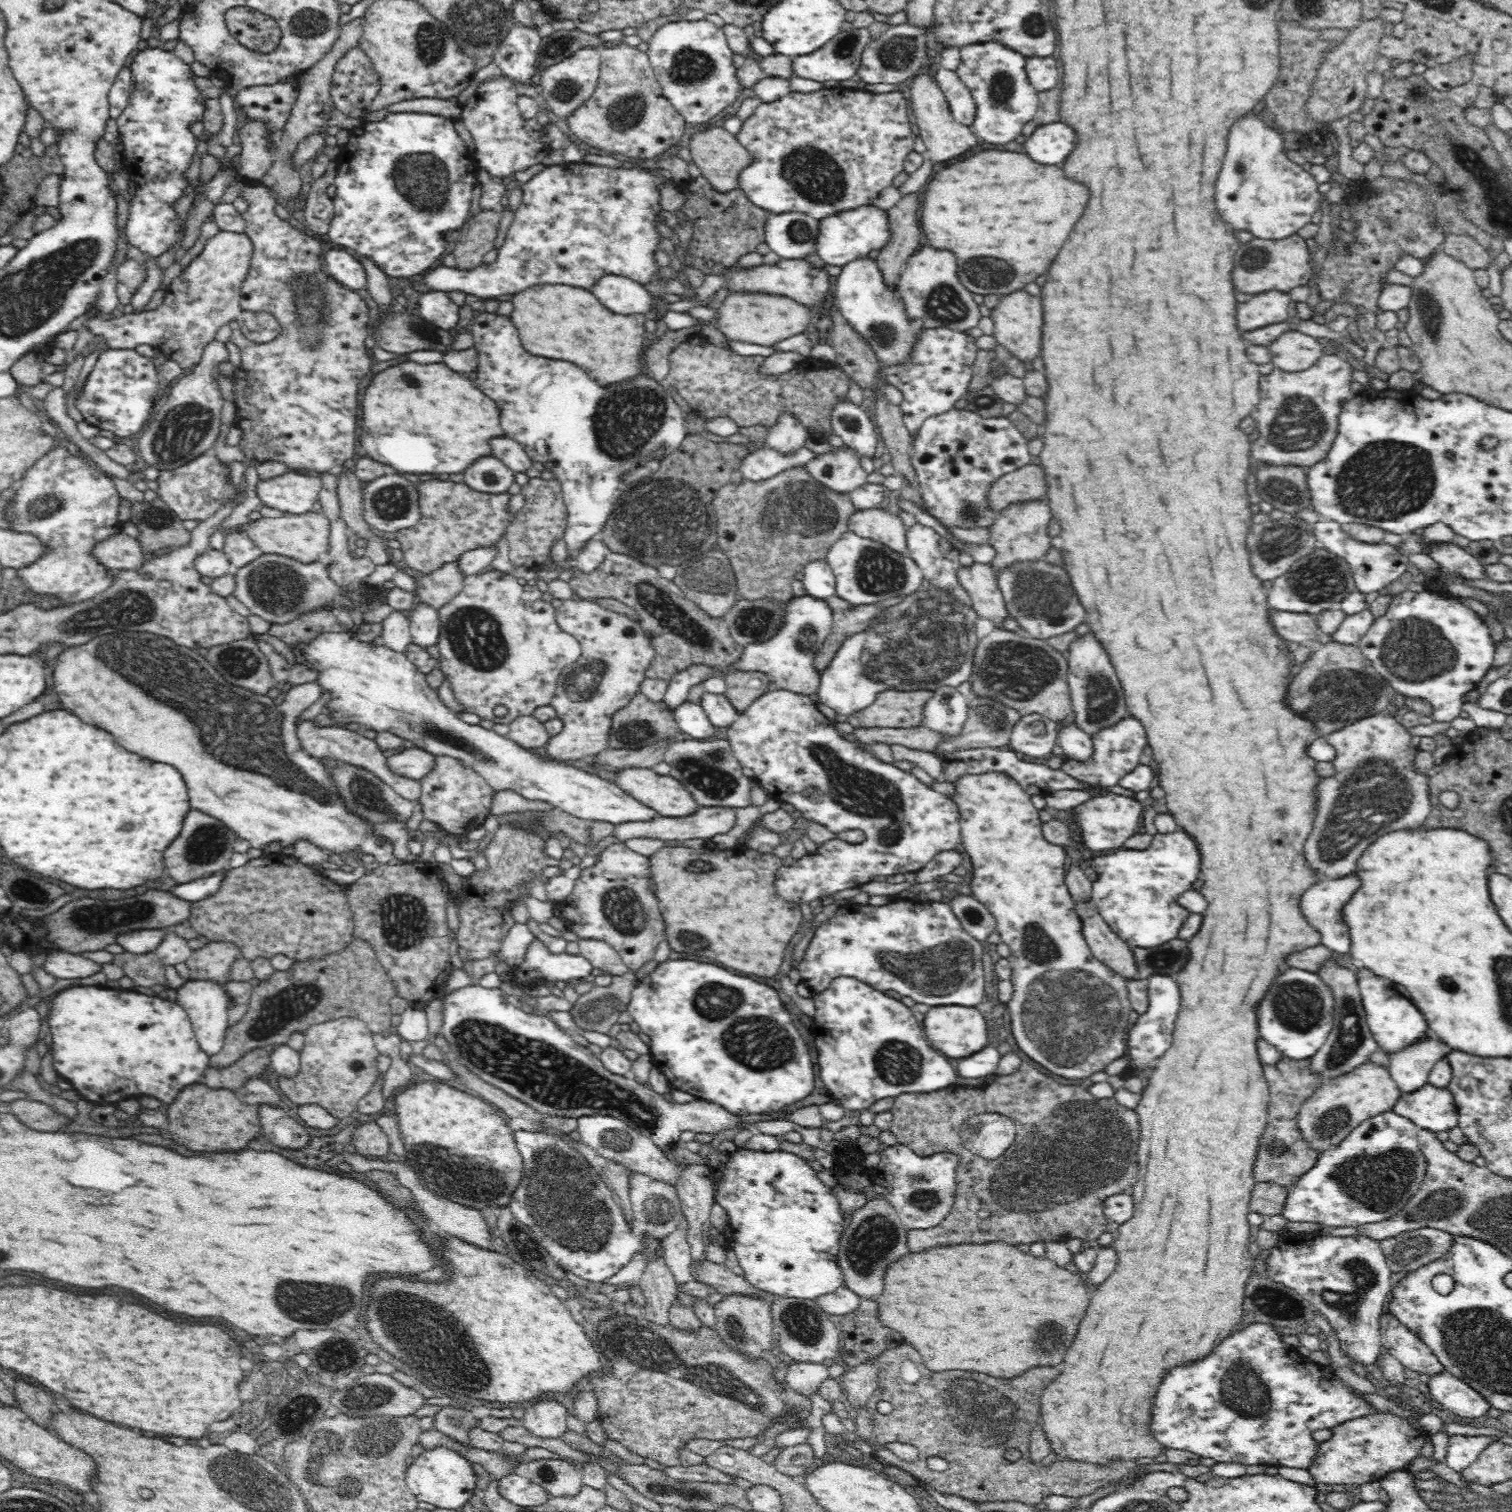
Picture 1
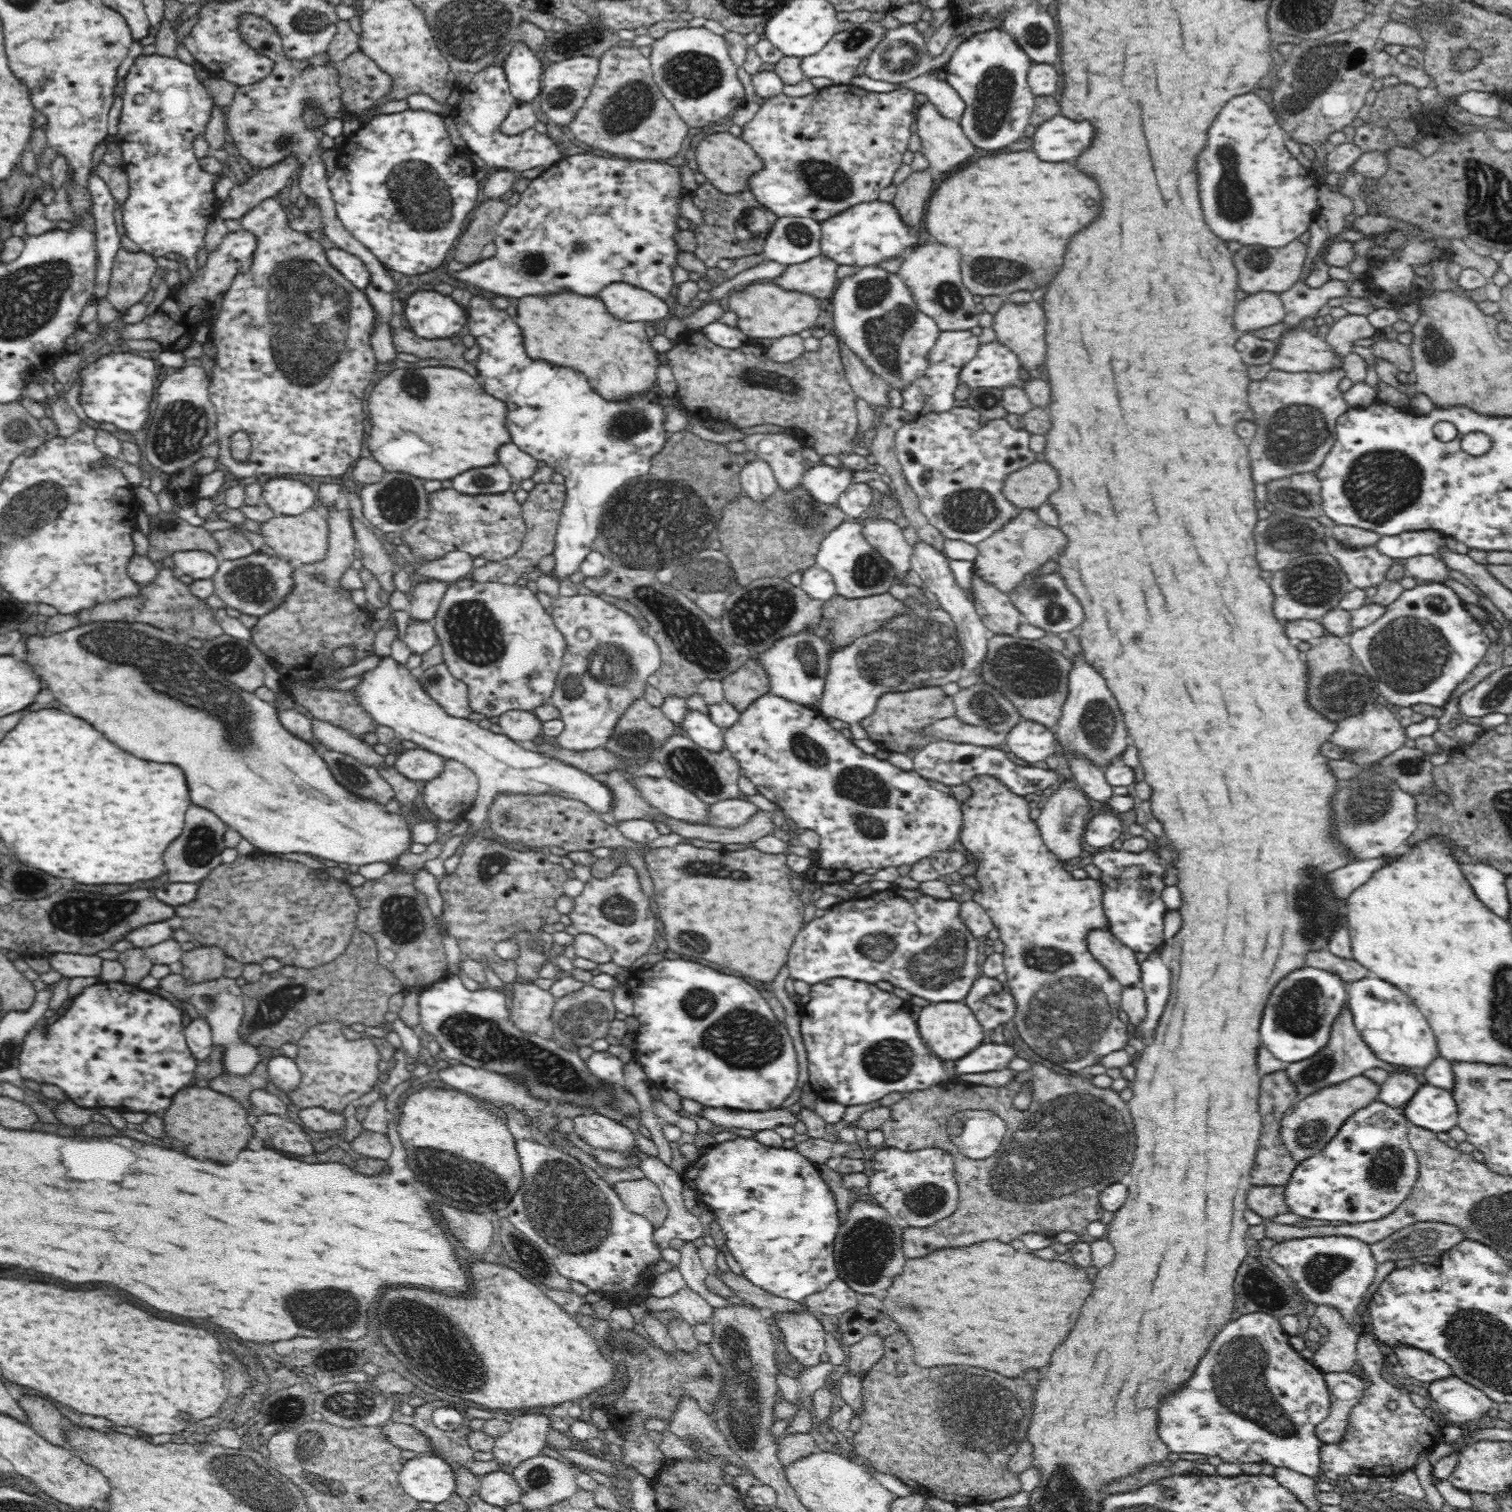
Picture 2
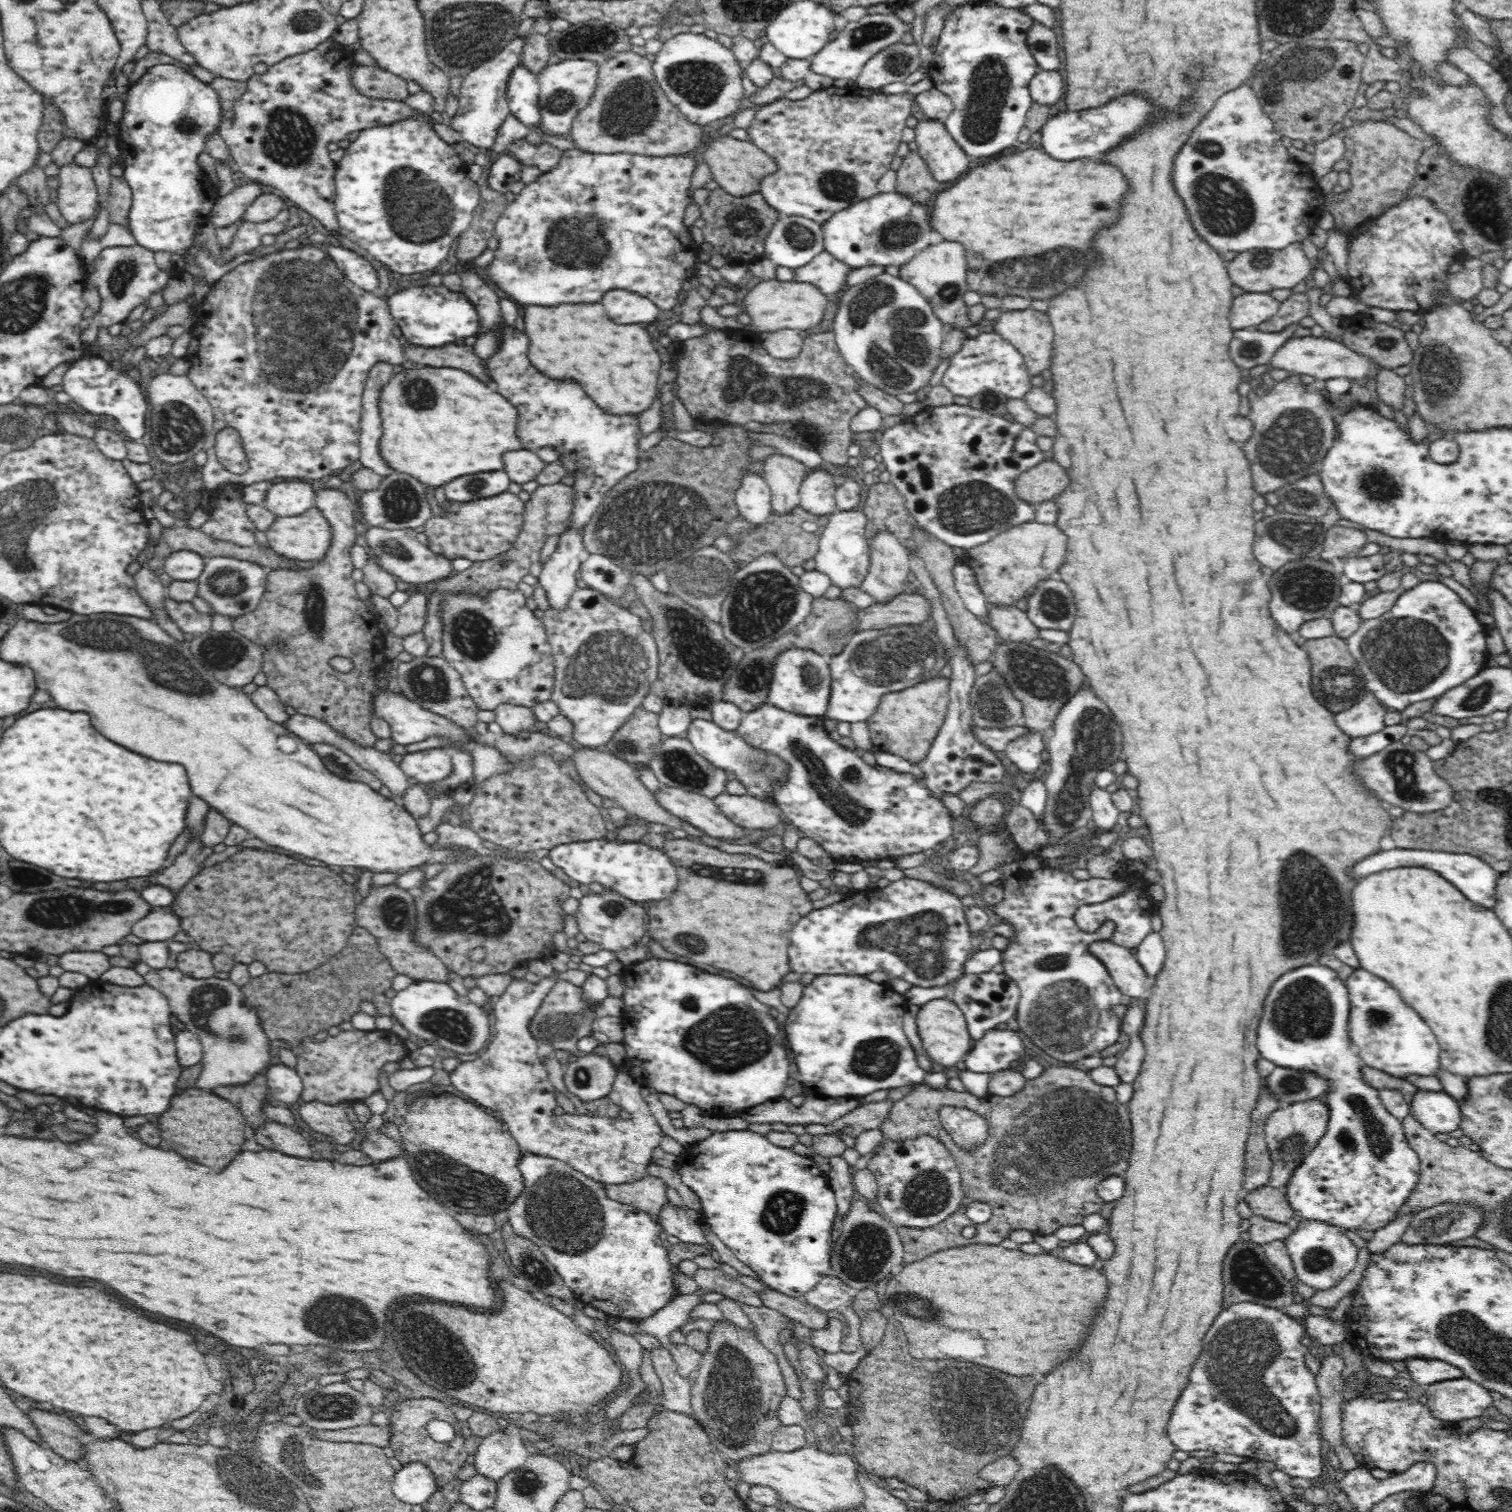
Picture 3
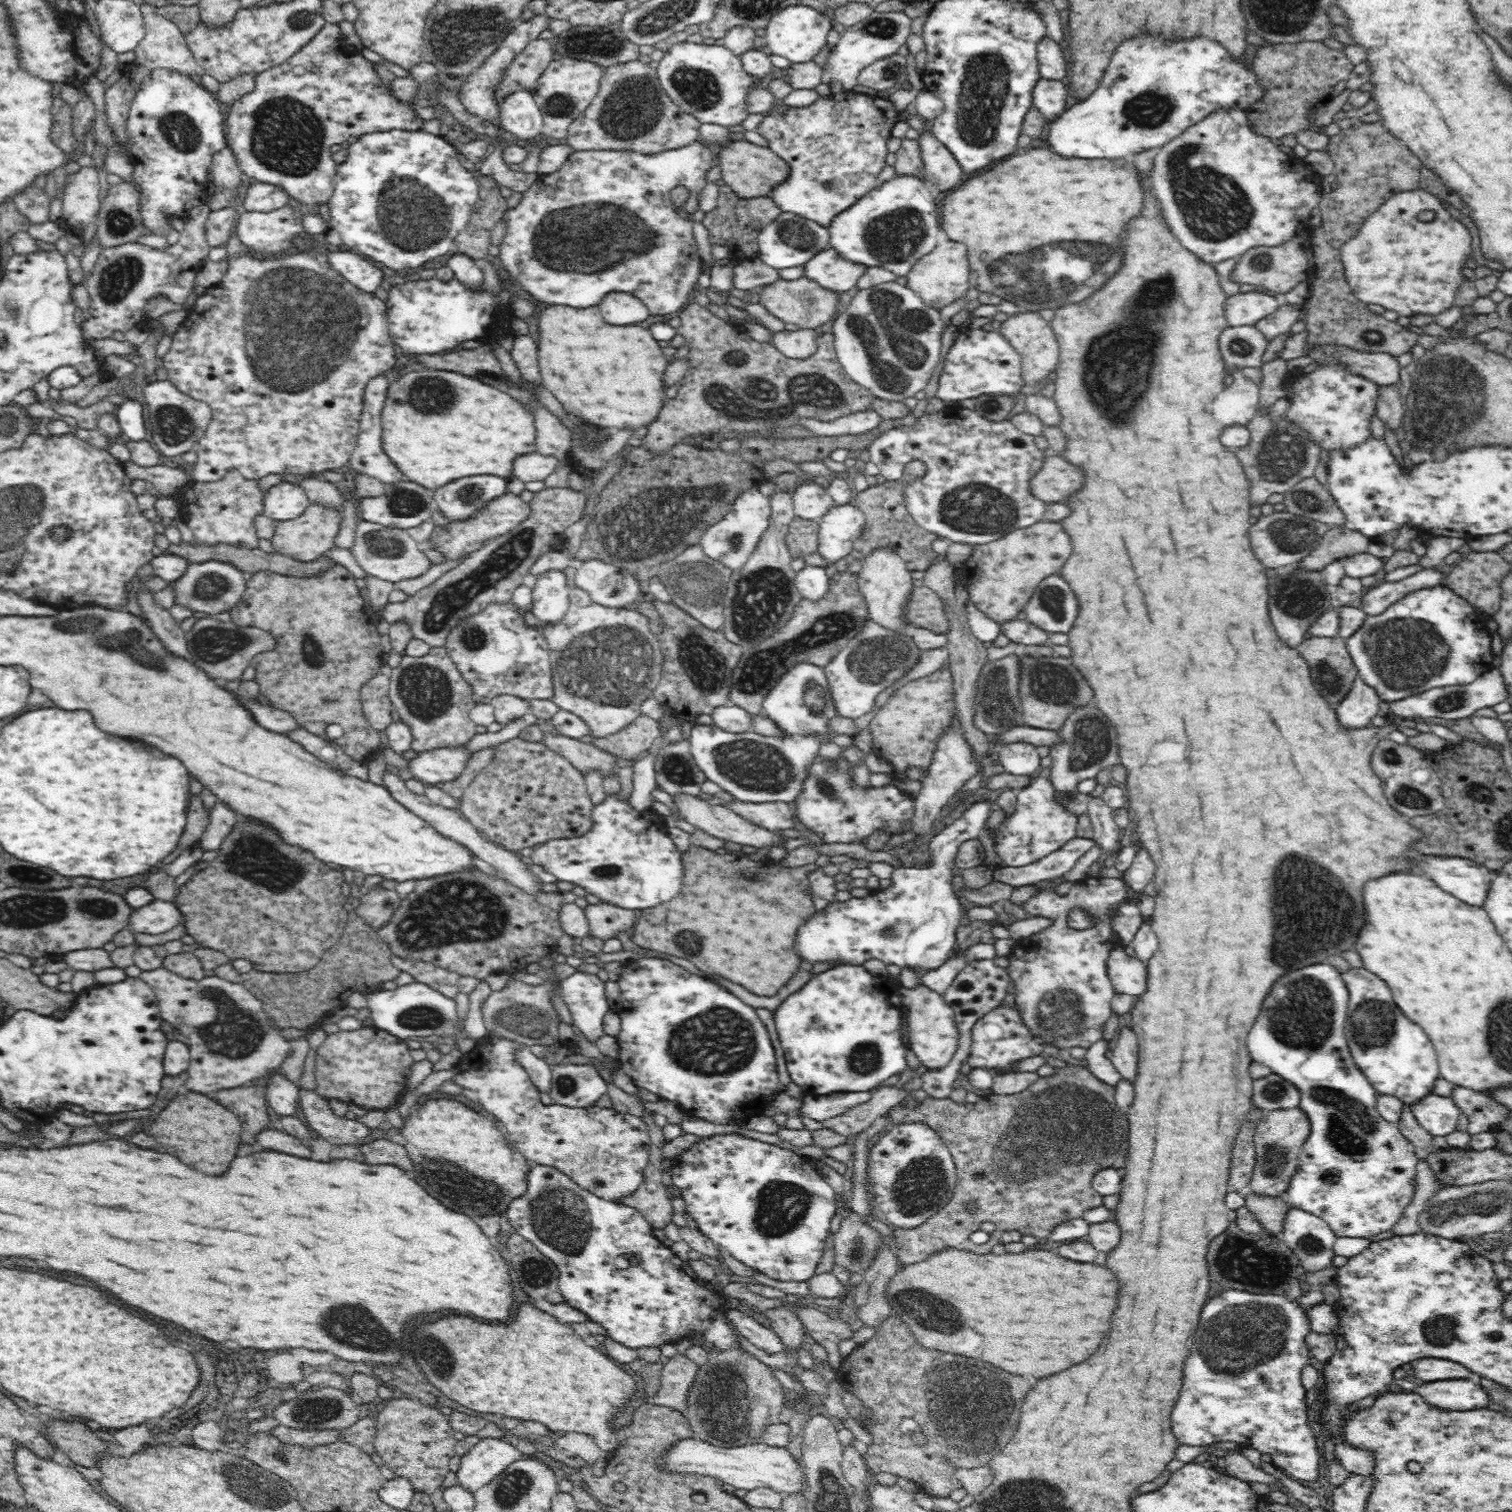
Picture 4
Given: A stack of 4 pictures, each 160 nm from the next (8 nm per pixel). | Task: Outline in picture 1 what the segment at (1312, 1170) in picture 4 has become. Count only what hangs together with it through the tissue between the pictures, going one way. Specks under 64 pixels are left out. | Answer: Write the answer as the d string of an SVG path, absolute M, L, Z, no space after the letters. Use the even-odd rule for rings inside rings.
M1288 968L1278 975L1266 998L1258 1004L1260 1036L1283 1057L1301 1061L1314 1057L1333 1030L1334 994L1313 971ZM1433 1034L1399 1051L1390 1052L1388 1070L1398 1091L1409 1093L1422 1088L1427 1083L1430 1072L1442 1058L1446 1058L1446 1054L1446 1046ZM1393 1110L1366 1118L1338 1145L1322 1151L1314 1166L1287 1189L1281 1214L1290 1222L1318 1222L1326 1228L1369 1225L1392 1218L1416 1192L1426 1176L1426 1157L1418 1148L1418 1128Z

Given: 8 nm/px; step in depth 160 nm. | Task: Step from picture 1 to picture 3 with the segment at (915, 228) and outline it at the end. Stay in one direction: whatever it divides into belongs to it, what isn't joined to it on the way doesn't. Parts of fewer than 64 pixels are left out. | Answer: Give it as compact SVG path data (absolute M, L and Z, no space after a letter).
M908 150L902 157L902 164L896 170L896 189L911 194L918 202L926 203L939 183L927 168L925 160L916 150Z

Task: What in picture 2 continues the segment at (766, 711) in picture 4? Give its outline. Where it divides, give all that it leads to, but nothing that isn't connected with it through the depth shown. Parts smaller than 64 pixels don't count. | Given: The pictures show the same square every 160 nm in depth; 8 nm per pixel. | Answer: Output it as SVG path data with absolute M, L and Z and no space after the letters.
M802 629L796 634L777 640L766 652L752 654L758 659L769 678L770 693L792 701L794 704L813 708L820 702L825 689L825 680L829 670L830 653L824 639L812 631Z

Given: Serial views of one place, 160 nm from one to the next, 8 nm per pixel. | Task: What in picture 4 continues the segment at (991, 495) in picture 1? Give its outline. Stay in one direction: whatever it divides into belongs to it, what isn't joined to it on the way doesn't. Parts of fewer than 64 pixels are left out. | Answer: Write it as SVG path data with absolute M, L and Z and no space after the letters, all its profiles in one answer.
M1058 454L1045 457L1044 466L1031 482L1031 490L1048 503L1065 503L1074 492L1082 490L1084 484L1084 470Z

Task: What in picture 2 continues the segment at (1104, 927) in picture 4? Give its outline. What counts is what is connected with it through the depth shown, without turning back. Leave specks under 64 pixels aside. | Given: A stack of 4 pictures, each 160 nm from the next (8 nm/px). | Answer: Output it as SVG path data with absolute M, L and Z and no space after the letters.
M984 775L981 777L974 777L967 782L970 787L971 794L968 800L961 802L963 823L959 840L975 858L977 858L977 871L972 879L977 883L975 893L973 894L973 900L982 905L982 909L986 910L986 913L990 915L992 922L999 930L999 939L1004 943L1004 950L1002 952L1004 970L1007 975L1007 985L1009 986L1010 995L1016 1000L1016 1014L1013 1021L1016 1023L1016 1030L1020 1034L1020 1038L1038 1054L1042 1054L1043 1059L1048 1059L1051 1063L1056 1063L1060 1067L1064 1067L1066 1070L1077 1072L1082 1071L1085 1068L1101 1064L1102 1056L1098 1056L1094 1052L1094 1046L1096 1042L1102 1038L1104 1030L1108 1028L1110 1020L1119 1018L1119 1012L1121 1011L1122 1003L1122 985L1116 981L1116 979L1110 976L1108 969L1099 963L1094 955L1089 951L1087 942L1090 932L1094 929L1101 929L1106 927L1108 931L1111 930L1108 922L1108 917L1103 910L1102 893L1108 888L1104 886L1098 879L1083 878L1078 879L1072 876L1070 870L1066 870L1064 862L1061 861L1054 853L1050 852L1050 849L1044 845L1042 837L1040 837L1040 831L1038 831L1037 822L1032 820L1028 814L1030 814L1030 807L1033 806L1031 798L1018 796L1014 792L1010 791L1008 786L1004 785L1002 781Z

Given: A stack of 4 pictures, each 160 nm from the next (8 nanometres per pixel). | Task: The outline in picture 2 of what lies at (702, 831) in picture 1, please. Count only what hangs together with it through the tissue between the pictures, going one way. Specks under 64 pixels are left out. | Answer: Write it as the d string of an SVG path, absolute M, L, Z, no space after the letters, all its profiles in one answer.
M723 799L710 805L707 824L712 827L738 828L759 810L748 799Z

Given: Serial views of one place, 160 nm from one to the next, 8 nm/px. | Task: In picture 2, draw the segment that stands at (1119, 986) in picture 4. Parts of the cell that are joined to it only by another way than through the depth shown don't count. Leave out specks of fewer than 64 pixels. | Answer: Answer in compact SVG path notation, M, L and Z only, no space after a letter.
M1106 927L1090 932L1087 945L1094 958L1122 988L1141 986L1141 968L1135 952L1118 941Z

